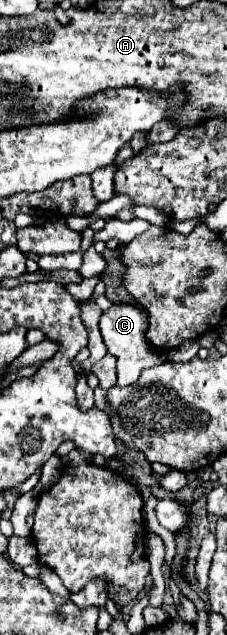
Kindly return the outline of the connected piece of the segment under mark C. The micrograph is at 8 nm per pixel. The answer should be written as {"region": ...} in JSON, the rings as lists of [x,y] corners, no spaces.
{"region":[[[118,303],[102,313],[100,333],[102,333],[108,353],[118,359],[118,387],[126,387],[126,385],[134,383],[140,377],[142,369],[160,365],[168,359],[164,351],[156,351],[152,347],[152,343],[146,337],[146,331],[148,331],[148,313],[144,309],[140,309],[138,305]]]}

